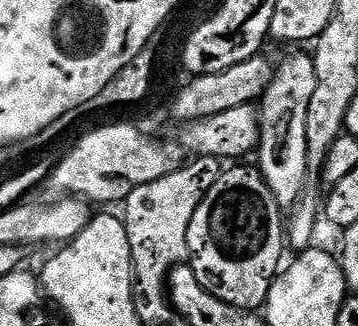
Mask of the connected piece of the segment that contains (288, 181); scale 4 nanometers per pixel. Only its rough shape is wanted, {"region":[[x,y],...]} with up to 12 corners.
{"region":[[314,57],[275,67],[256,167],[284,210],[307,191]]}

